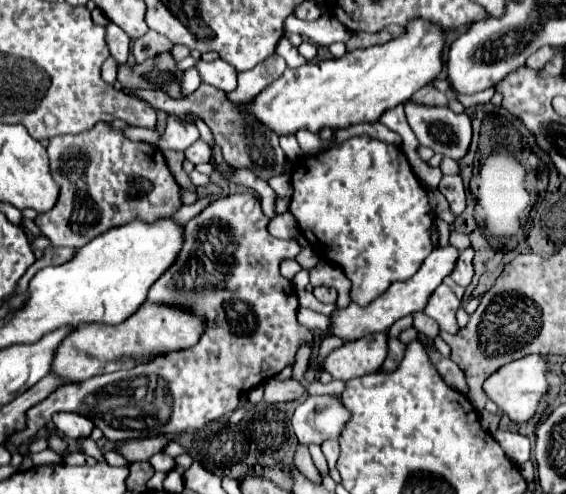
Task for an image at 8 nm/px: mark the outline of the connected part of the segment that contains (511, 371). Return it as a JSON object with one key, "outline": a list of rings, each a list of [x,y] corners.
{"outline":[[[528,355],[522,357],[520,361],[512,361],[504,367],[500,367],[500,371],[492,373],[486,381],[484,381],[484,393],[512,419],[512,421],[528,421],[534,411],[536,405],[544,399],[546,395],[546,373],[550,373],[550,367],[546,363],[546,359],[542,359],[540,355]]]}

